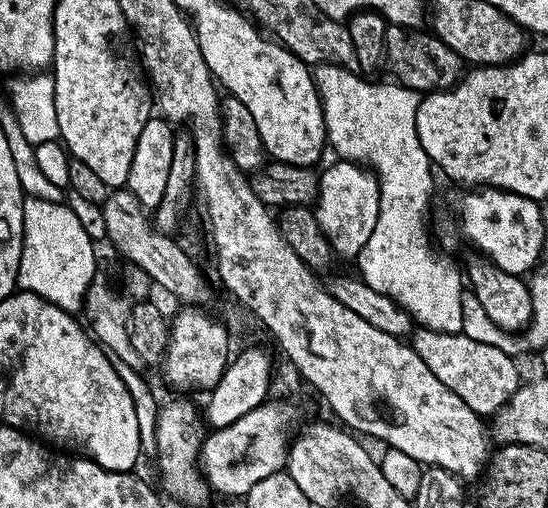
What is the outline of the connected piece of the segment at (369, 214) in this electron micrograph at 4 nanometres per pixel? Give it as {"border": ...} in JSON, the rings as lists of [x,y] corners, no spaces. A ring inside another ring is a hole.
{"border":[[[336,160],[336,165],[331,165],[327,170],[319,173],[319,196],[315,198],[313,206],[317,223],[320,224],[321,231],[326,235],[334,256],[349,257],[355,259],[365,243],[369,240],[369,235],[373,232],[373,227],[377,224],[379,205],[379,181],[370,168],[354,161]]]}

